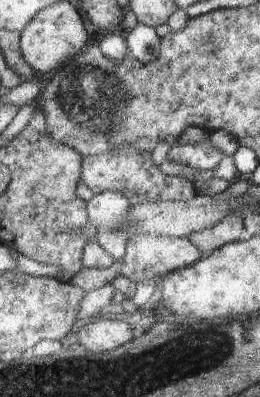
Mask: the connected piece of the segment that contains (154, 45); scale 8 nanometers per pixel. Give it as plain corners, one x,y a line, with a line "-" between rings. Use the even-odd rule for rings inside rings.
137,23
135,27
125,34
131,53
144,64
155,62
160,56
161,40
155,28

